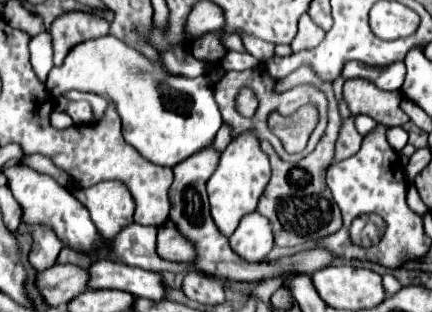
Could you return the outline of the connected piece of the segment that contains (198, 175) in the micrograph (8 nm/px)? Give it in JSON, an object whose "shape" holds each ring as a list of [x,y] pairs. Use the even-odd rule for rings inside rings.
{"shape":[[[210,146],[206,150],[200,150],[198,154],[186,158],[186,162],[180,162],[178,166],[172,168],[174,172],[174,182],[170,186],[170,220],[174,222],[174,226],[178,228],[178,232],[184,238],[190,238],[190,242],[194,244],[196,250],[196,258],[190,262],[198,268],[202,268],[204,272],[210,272],[218,278],[226,278],[226,280],[236,280],[236,282],[258,282],[262,278],[270,278],[270,276],[290,276],[290,274],[304,274],[304,272],[316,272],[328,264],[340,262],[336,256],[332,256],[330,252],[318,248],[318,250],[304,250],[298,252],[290,258],[280,258],[276,262],[260,262],[260,264],[252,264],[242,260],[230,246],[228,246],[228,238],[224,234],[220,234],[220,230],[214,226],[214,220],[210,218],[210,206],[208,206],[208,196],[206,196],[206,182],[208,178],[214,174],[216,166],[218,166],[220,154]]]}

